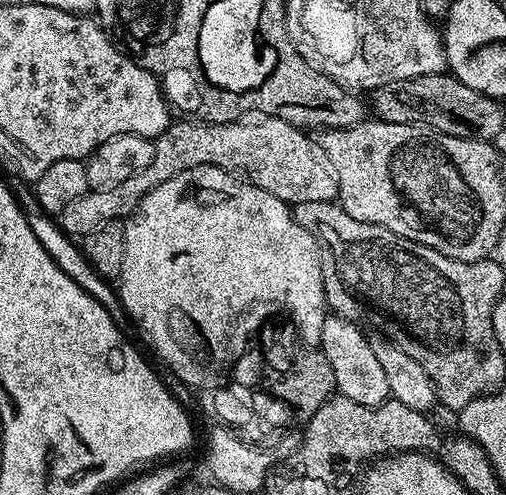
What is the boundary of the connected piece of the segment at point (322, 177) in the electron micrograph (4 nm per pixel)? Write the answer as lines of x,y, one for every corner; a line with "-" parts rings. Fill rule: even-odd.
243,114
232,122
204,122
201,120
171,121
159,138
153,139
152,164
136,176
116,184
116,188
87,190
80,200
72,200
68,208
57,215
63,233
81,236
108,224
124,220
138,207
142,197
156,184
164,184
173,174
197,166
219,166
256,184
287,204
296,202
333,202
338,197
338,177
328,152
321,141
314,142
305,129
280,120
271,114
-
310,137
310,138
309,138

